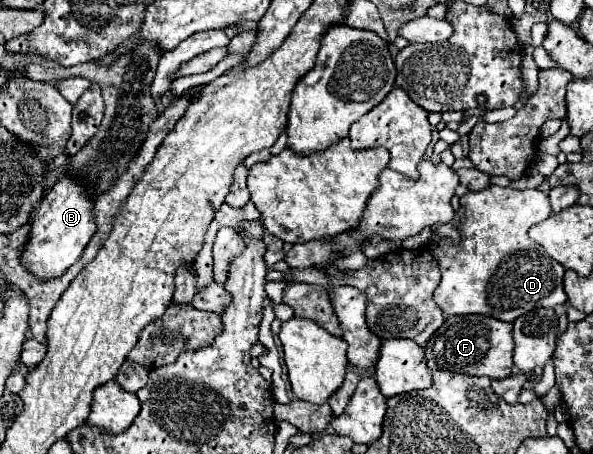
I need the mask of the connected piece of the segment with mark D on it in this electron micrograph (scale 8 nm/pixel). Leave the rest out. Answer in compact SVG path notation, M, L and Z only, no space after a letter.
M490 185L478 193L468 191L460 197L460 243L440 243L434 247L434 255L440 263L442 281L434 293L434 301L446 315L490 315L502 321L516 321L520 315L534 307L556 307L566 303L566 293L562 287L564 267L546 255L546 251L530 241L528 229L534 223L548 219L552 213L548 195L540 189L514 189Z

